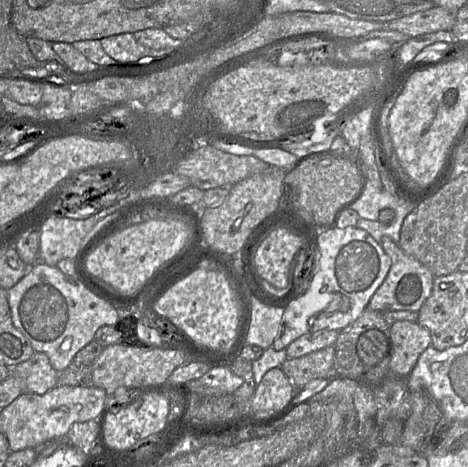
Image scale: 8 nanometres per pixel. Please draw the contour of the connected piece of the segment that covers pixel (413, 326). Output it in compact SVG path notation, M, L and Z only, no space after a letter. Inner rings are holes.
M396 321L390 325L391 357L389 371L408 376L420 354L431 345L429 331L418 322Z

